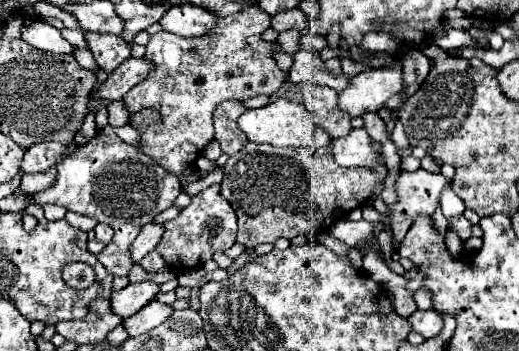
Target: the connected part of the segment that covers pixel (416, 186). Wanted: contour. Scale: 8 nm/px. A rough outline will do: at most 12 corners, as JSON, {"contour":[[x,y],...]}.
{"contour":[[401,172],[391,206],[393,240],[401,244],[419,216],[433,216],[451,180]]}

